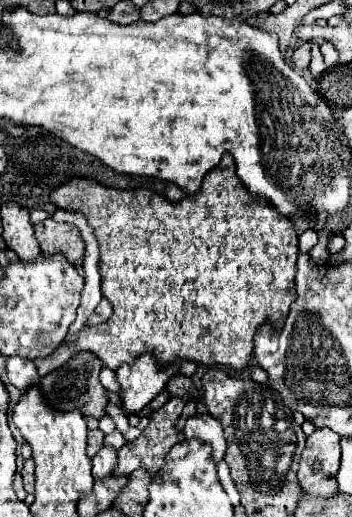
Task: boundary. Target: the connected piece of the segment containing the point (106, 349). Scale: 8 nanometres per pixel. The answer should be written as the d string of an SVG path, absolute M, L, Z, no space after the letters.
M225 154L221 158L221 162L205 176L201 190L195 196L185 196L181 202L171 202L167 200L163 194L149 194L149 196L141 196L133 190L115 190L109 186L103 186L91 178L73 178L69 180L69 184L61 184L61 188L55 188L51 192L51 202L63 210L75 210L85 214L85 218L89 220L89 224L95 228L97 240L99 240L99 272L101 272L101 290L103 296L113 304L113 314L105 324L99 326L91 326L85 328L83 332L77 334L77 344L75 348L69 348L67 342L63 342L53 354L49 354L45 360L33 360L37 366L39 376L45 376L53 370L57 370L61 364L65 364L73 354L77 354L79 350L91 350L95 352L105 366L109 366L111 370L117 370L123 362L131 364L137 356L141 354L155 354L157 360L161 360L161 364L169 364L173 360L195 360L199 364L225 364L231 366L235 370L241 370L249 364L251 354L253 354L253 334L257 332L257 328L271 320L275 328L281 328L287 320L289 314L289 306L295 300L295 272L297 272L297 256L299 256L299 248L297 248L297 232L291 224L289 218L281 216L267 200L263 198L255 198L249 194L249 190L245 188L245 184L239 180L239 176L235 174L235 160L231 154Z

